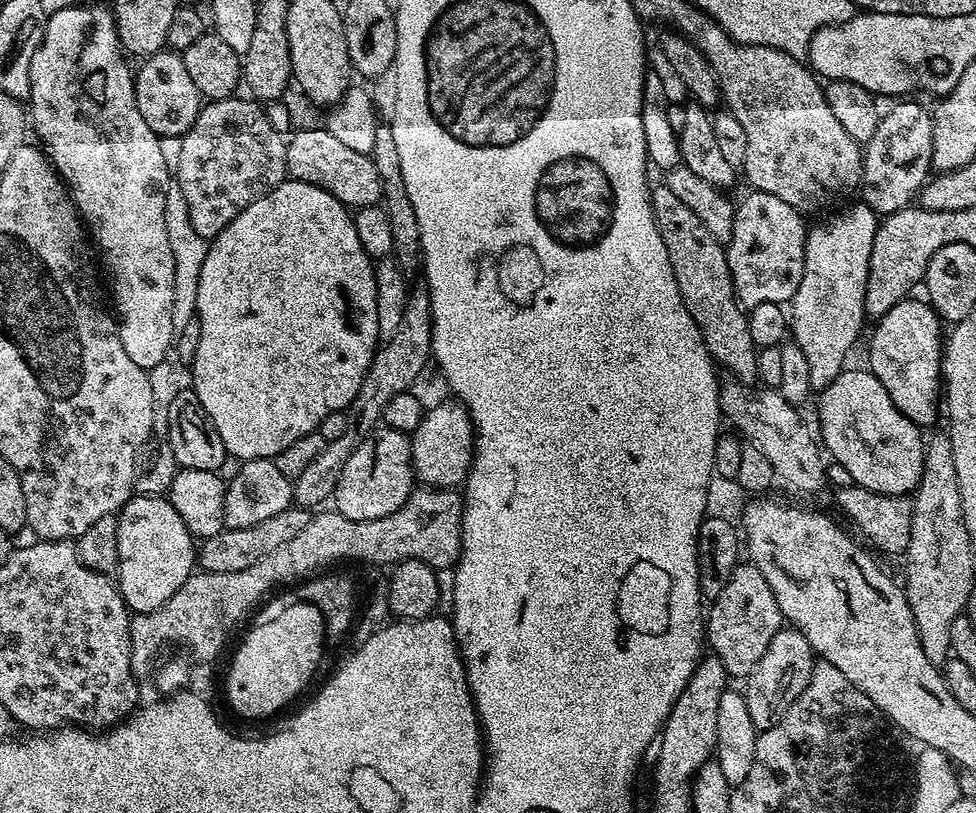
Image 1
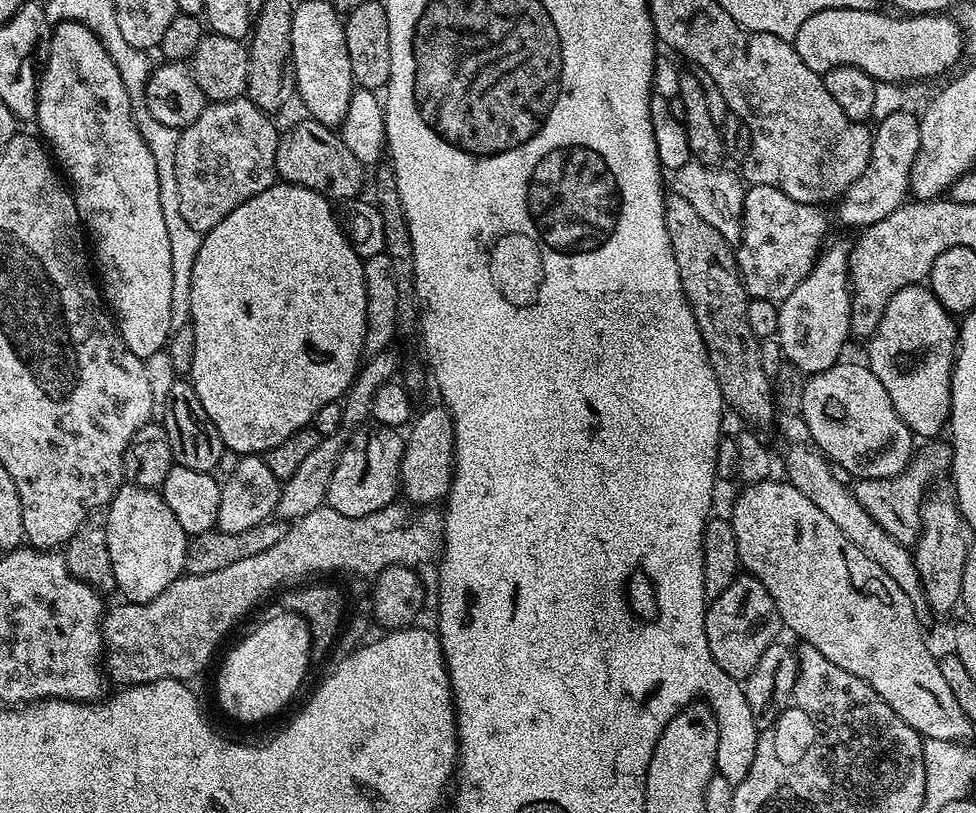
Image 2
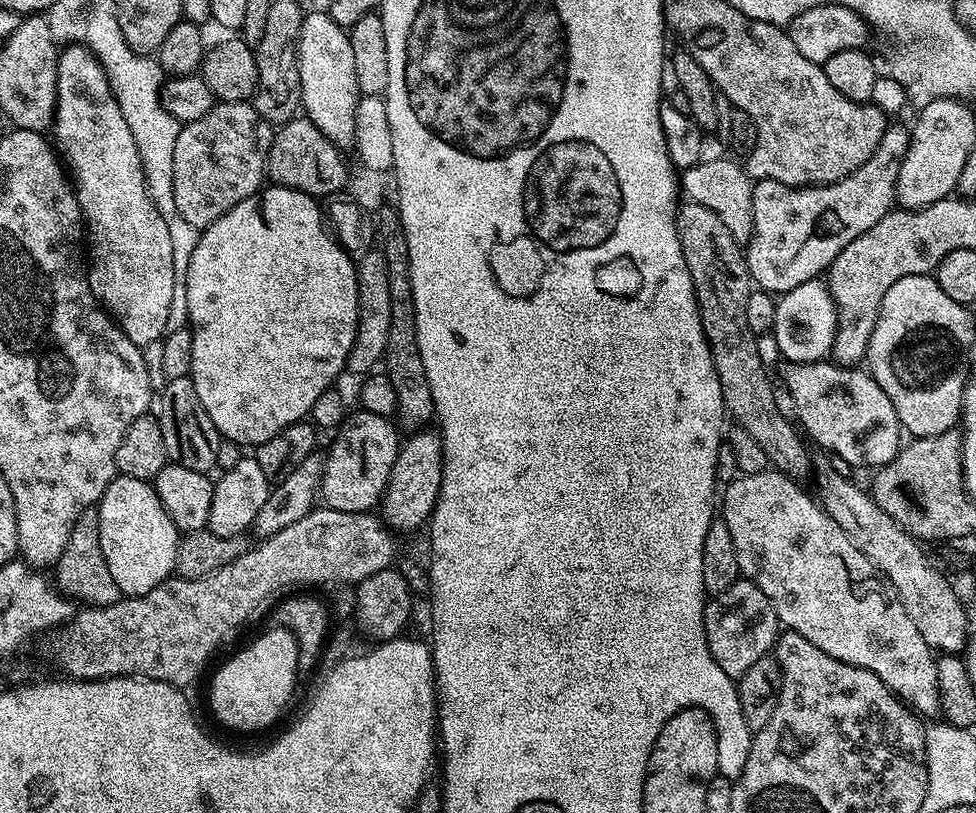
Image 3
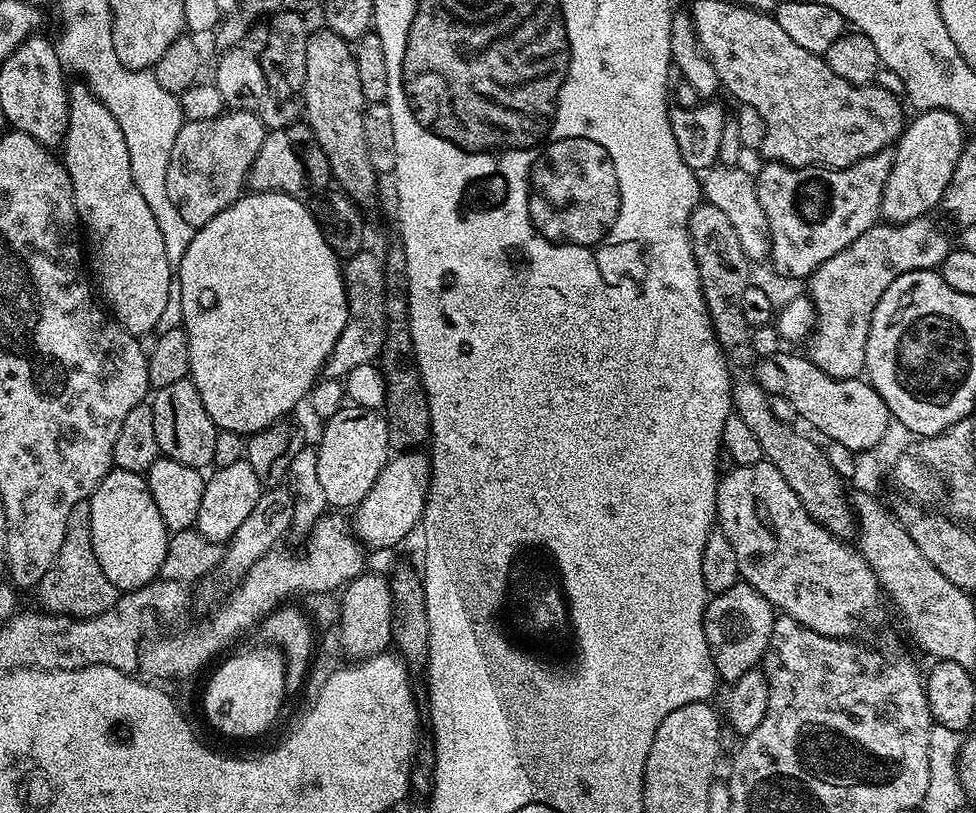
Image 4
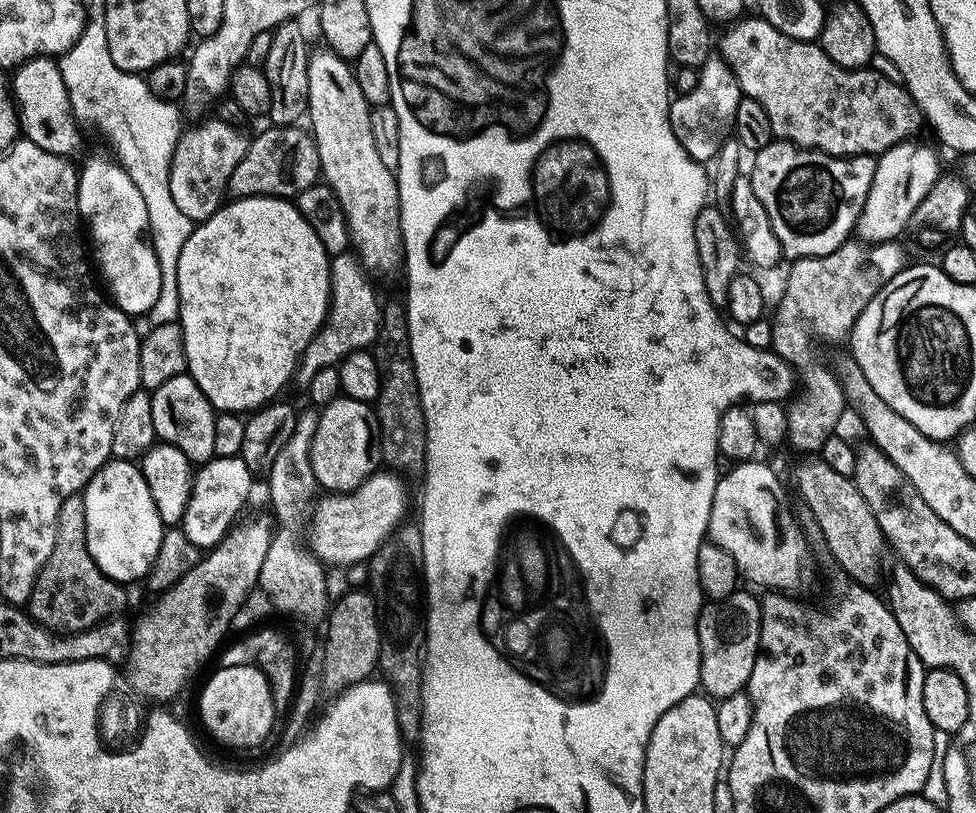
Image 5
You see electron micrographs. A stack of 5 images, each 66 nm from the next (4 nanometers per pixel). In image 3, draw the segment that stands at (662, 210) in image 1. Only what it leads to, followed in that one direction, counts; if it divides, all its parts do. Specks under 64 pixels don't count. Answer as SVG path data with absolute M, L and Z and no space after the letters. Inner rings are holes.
M681 203L676 210L676 229L682 254L686 258L686 266L690 270L690 278L694 282L700 321L712 351L712 361L720 379L727 411L731 419L733 416L736 419L735 423L744 428L746 434L750 434L750 438L754 438L754 442L762 446L762 450L766 450L769 463L782 466L780 464L794 452L796 428L793 421L782 418L782 413L778 411L778 405L774 402L774 381L768 377L769 369L762 362L762 358L758 358L757 333L752 332L746 322L746 302L748 295L754 291L754 285L752 276L748 273L745 249L732 237L730 230L726 230L722 218L718 218L718 214L706 210L706 206L701 204Z

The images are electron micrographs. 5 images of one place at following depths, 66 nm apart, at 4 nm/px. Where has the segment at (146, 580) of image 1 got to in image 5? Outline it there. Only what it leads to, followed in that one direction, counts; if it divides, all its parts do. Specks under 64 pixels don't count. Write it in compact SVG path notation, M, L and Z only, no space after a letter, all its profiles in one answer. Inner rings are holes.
M109 459L90 478L83 490L86 508L86 546L91 558L106 576L125 586L131 580L143 581L148 567L162 546L166 526L158 518L158 506L150 498L150 486L141 472L139 463L130 460Z

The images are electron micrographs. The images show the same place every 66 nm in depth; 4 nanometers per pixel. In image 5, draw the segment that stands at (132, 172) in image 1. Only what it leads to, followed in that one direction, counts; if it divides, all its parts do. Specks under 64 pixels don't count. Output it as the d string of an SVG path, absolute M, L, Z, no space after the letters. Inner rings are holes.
M115 159L92 160L79 169L78 206L86 232L92 235L90 252L108 283L111 303L133 318L143 317L158 302L162 290L162 274L156 251L152 248L146 202L130 182L130 174ZM93 252L93 253L92 253ZM96 255L96 260L95 256Z

